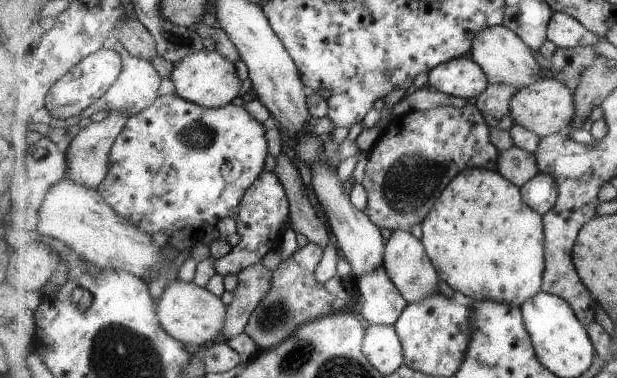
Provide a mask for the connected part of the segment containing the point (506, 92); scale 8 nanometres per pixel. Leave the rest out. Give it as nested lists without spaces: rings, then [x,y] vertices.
[[[490,84],[487,90],[475,100],[491,128],[511,130],[516,124],[511,114],[510,102],[518,90],[513,85]]]

